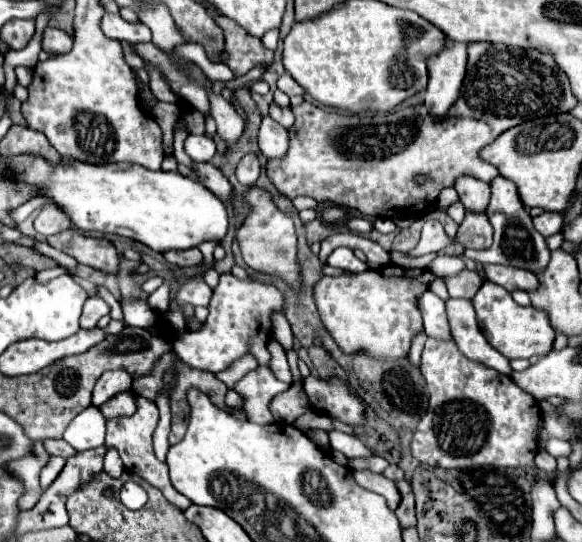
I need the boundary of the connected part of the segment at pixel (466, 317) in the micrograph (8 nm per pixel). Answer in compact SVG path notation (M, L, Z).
M449 298L445 304L447 304L447 316L449 316L451 332L453 332L453 338L459 346L459 350L469 360L487 364L489 368L511 376L513 370L509 366L509 360L505 356L501 356L497 350L493 350L487 344L485 336L481 334L473 304L467 298Z

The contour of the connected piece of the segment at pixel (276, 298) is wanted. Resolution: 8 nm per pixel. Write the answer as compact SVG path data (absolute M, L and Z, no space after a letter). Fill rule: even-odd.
M225 272L219 276L219 284L213 290L209 318L205 326L201 326L201 330L197 332L189 332L189 338L187 332L179 334L177 340L173 340L173 350L179 352L179 358L191 368L213 374L227 370L235 360L243 358L245 354L255 356L259 366L265 366L269 362L269 340L265 340L265 333L271 333L267 328L271 327L271 314L273 311L283 312L283 304L285 296L273 284L263 284L261 280L251 276L239 280L231 272Z

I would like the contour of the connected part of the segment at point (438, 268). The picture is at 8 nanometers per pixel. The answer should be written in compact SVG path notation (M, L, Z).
M437 256L429 264L429 270L433 270L437 276L451 276L451 274L461 272L463 268L465 268L465 264L459 256Z

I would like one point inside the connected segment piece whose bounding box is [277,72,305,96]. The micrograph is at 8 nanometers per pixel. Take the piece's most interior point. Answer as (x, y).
(286, 83)

